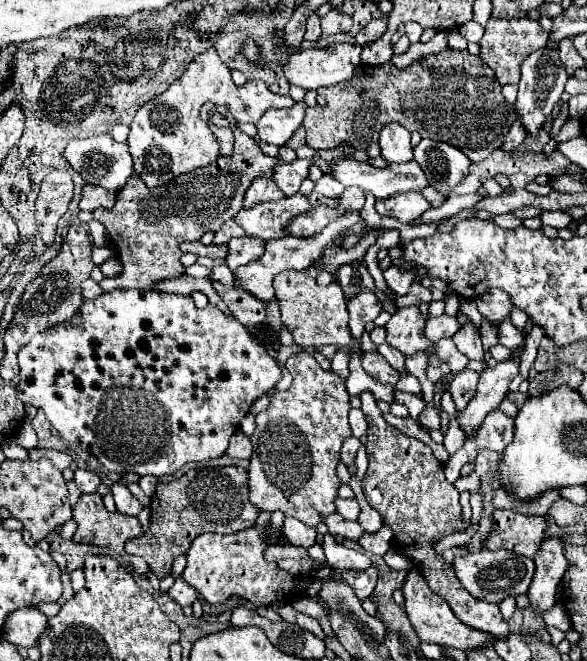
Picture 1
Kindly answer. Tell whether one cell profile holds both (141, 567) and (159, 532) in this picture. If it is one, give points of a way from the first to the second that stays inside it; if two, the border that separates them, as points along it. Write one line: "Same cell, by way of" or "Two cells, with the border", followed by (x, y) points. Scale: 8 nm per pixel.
Two cells, with the border (142, 534), (142, 536), (129, 540), (126, 543), (124, 549), (129, 554), (144, 559), (144, 561), (147, 562), (147, 564), (149, 565), (150, 571)

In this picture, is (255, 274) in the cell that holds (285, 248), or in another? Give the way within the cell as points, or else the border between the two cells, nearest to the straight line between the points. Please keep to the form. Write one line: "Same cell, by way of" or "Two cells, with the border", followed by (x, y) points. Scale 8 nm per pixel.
Same cell, by way of (259, 274)

